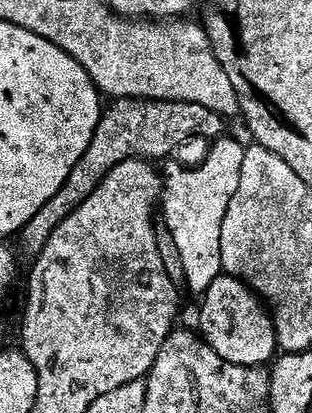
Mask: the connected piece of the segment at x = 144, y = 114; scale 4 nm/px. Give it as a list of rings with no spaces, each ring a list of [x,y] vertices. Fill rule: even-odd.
[[[119,100],[114,104],[108,105],[103,111],[103,117],[97,124],[97,132],[93,136],[93,140],[89,144],[89,148],[85,152],[85,156],[81,158],[77,164],[77,168],[73,170],[69,176],[69,180],[65,182],[61,188],[61,192],[57,192],[57,196],[53,200],[45,204],[45,208],[33,216],[33,220],[21,232],[23,238],[23,246],[32,256],[38,256],[43,253],[47,247],[47,241],[53,236],[53,232],[57,232],[59,225],[66,220],[69,215],[74,212],[81,204],[85,204],[85,200],[89,200],[89,196],[93,196],[93,192],[97,192],[97,188],[109,176],[109,172],[113,172],[113,168],[117,168],[122,162],[127,162],[130,158],[142,158],[144,160],[156,160],[155,158],[167,158],[174,152],[178,146],[183,146],[186,142],[191,142],[194,138],[211,138],[210,140],[218,140],[224,137],[225,119],[217,112],[213,112],[209,108],[201,108],[201,104],[185,104],[184,102],[144,102],[142,100]]]

